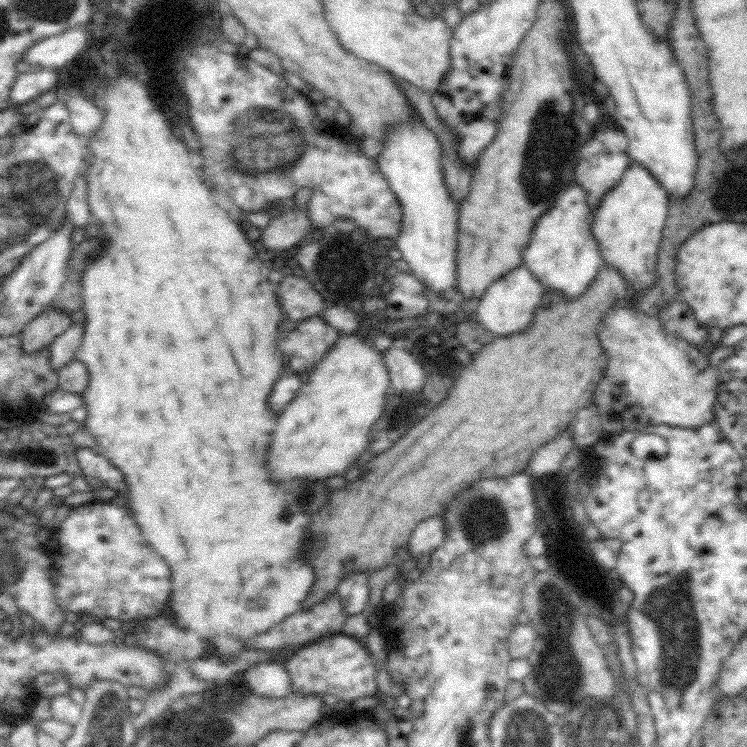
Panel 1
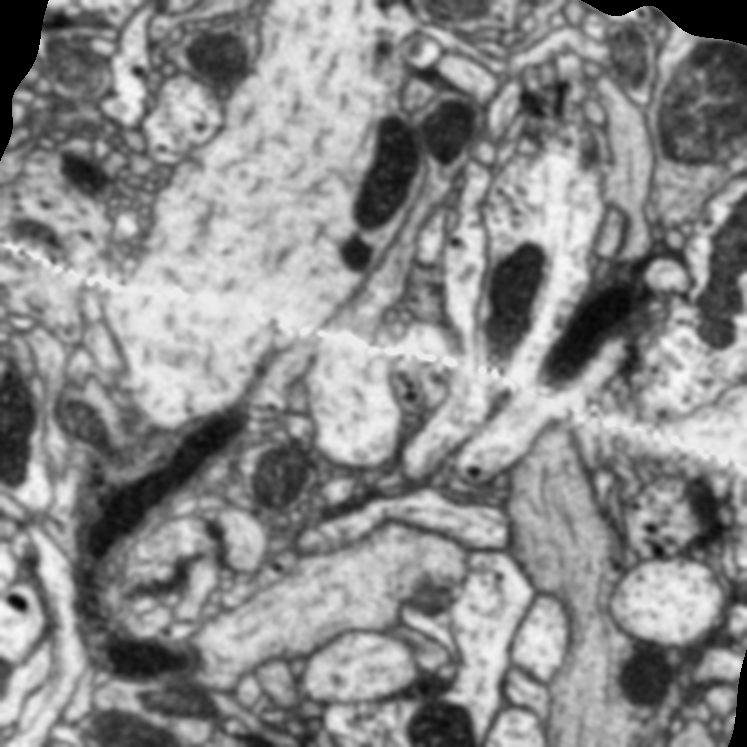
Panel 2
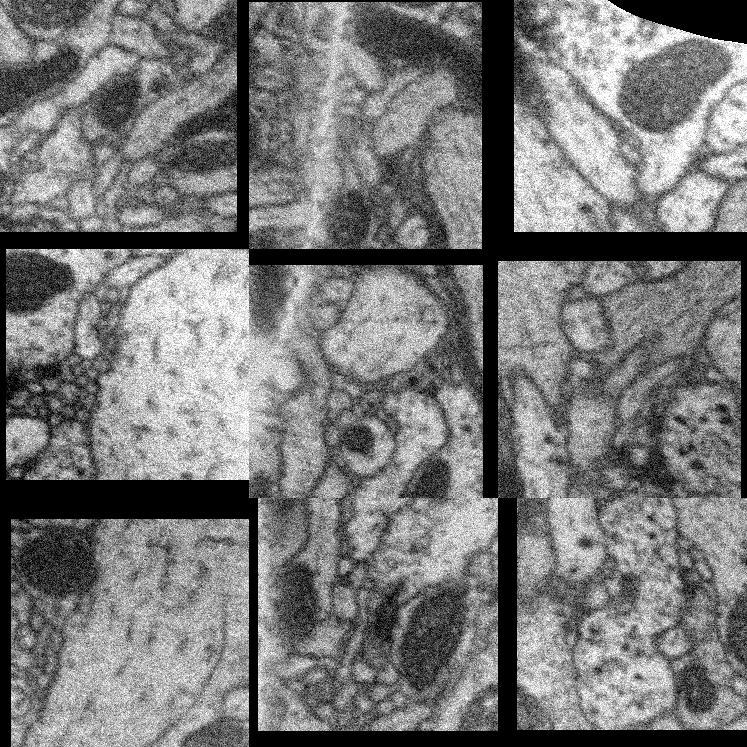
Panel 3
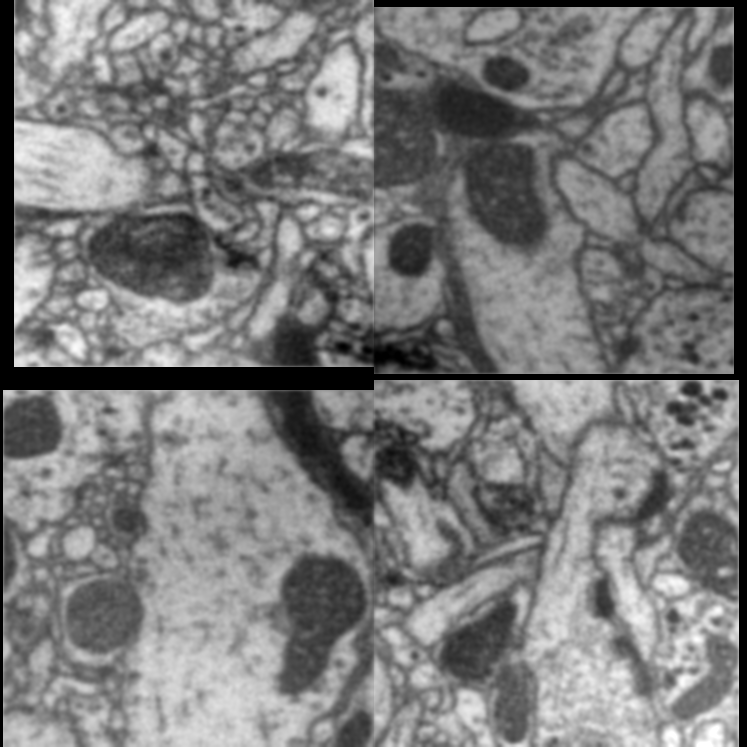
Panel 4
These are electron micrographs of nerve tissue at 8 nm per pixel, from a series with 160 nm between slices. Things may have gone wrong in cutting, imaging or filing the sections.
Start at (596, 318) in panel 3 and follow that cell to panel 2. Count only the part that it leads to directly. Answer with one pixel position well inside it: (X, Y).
(477, 526)

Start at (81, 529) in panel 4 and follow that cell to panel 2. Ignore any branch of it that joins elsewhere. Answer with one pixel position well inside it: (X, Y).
(125, 105)

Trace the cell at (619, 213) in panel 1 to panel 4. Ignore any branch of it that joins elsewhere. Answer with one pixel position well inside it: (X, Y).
(617, 145)

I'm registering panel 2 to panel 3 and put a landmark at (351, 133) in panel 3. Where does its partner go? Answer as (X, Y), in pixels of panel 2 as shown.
(226, 557)

